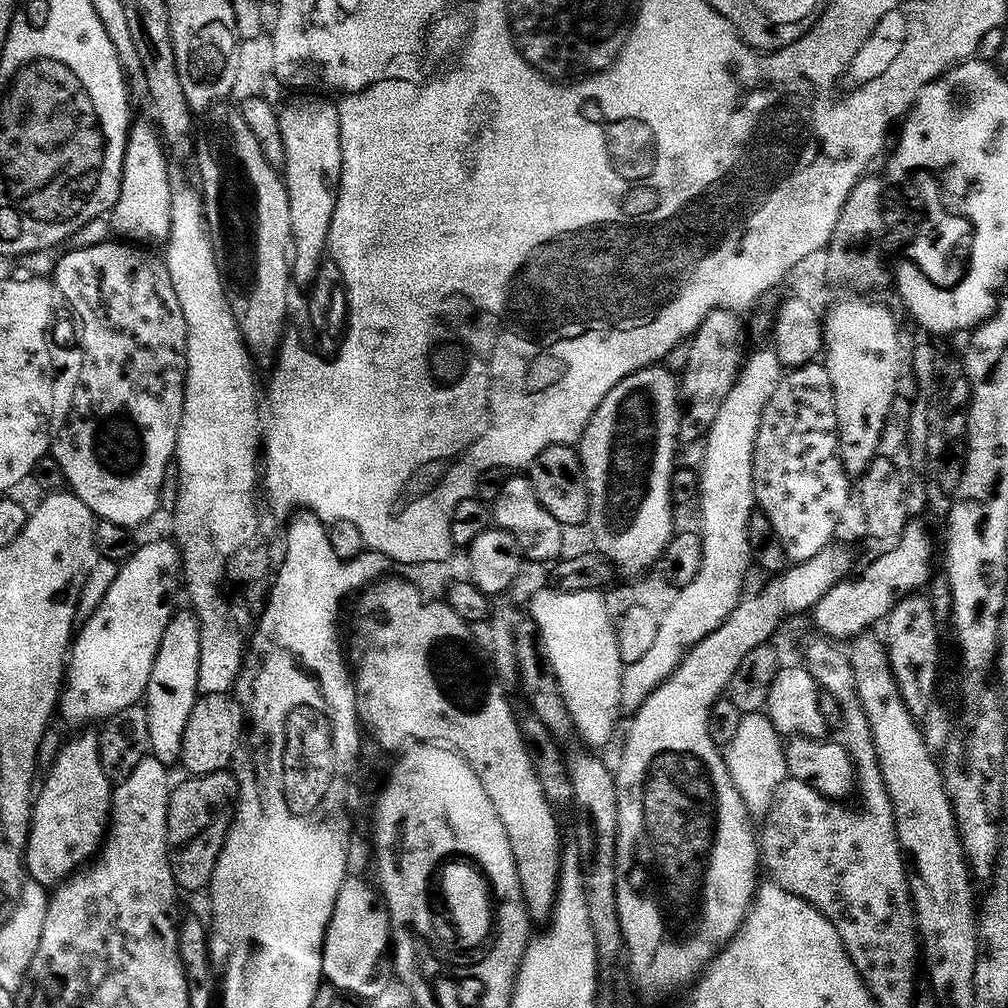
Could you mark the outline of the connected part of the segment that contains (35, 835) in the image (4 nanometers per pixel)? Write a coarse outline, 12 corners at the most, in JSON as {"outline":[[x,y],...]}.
{"outline":[[69,739],[32,810],[26,872],[55,890],[101,851],[114,784]]}

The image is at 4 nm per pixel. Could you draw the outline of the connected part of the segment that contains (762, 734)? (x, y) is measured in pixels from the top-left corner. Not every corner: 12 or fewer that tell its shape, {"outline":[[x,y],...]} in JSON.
{"outline":[[741,715],[726,749],[749,813],[766,814],[788,776],[767,715]]}

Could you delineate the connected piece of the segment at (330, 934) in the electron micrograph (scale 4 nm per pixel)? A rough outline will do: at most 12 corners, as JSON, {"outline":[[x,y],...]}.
{"outline":[[345,880],[324,936],[324,980],[364,1002],[390,988],[381,893]]}

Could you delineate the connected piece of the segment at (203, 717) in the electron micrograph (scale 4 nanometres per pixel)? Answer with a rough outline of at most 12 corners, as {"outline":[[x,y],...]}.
{"outline":[[201,695],[186,722],[189,777],[229,771],[245,732],[236,698]]}

